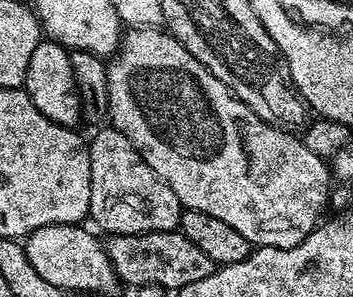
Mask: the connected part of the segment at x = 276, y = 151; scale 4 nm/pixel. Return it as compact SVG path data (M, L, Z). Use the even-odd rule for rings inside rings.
M130 28L117 52L108 58L106 83L108 124L131 139L135 151L175 191L182 207L223 219L253 247L295 247L317 228L321 212L331 201L331 169L326 158L315 155L296 132L277 129L255 115L164 28Z

